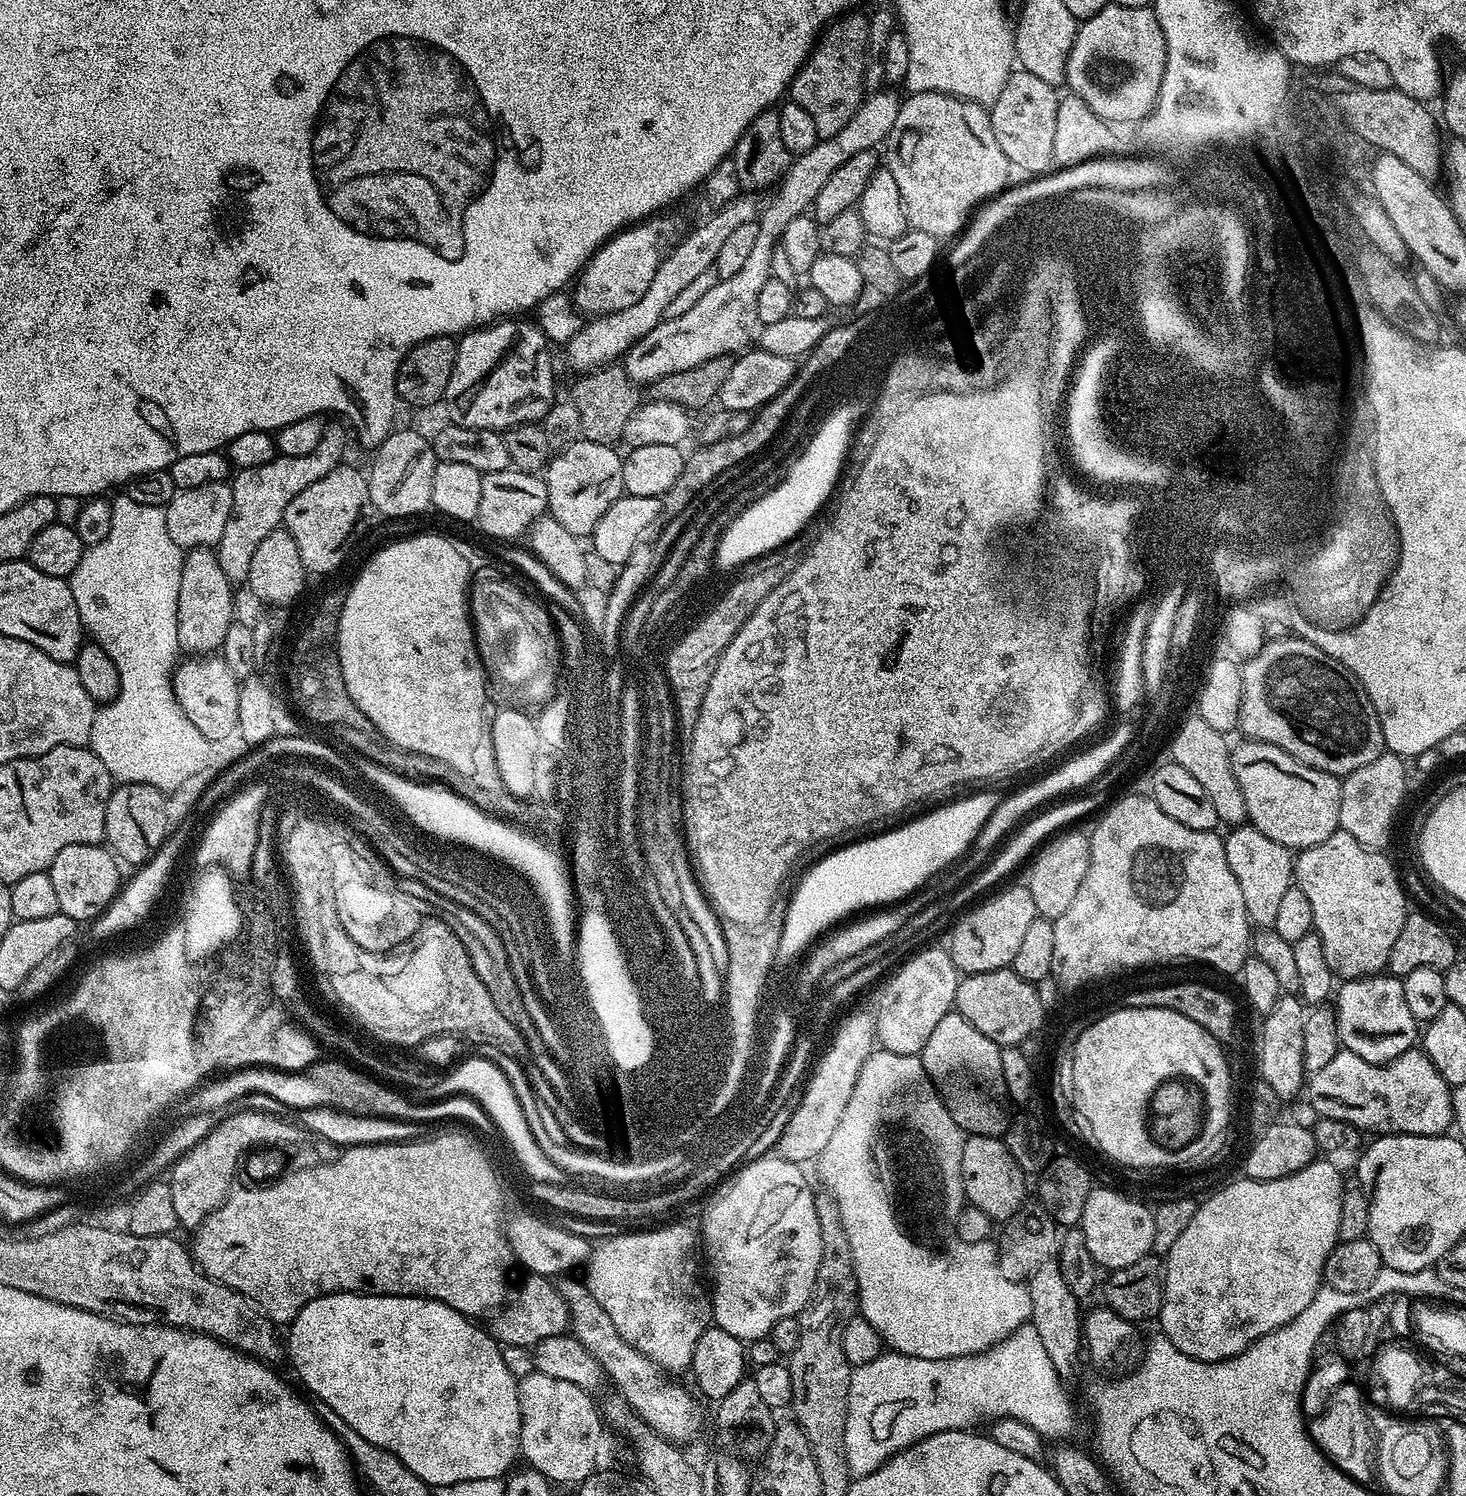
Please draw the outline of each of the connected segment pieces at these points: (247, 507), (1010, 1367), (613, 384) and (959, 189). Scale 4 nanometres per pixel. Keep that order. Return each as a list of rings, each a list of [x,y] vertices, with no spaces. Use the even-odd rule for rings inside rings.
[[[329,423],[322,442],[318,442],[318,447],[302,458],[278,454],[270,462],[266,462],[266,466],[241,468],[231,477],[230,518],[226,518],[226,530],[222,530],[222,538],[214,545],[218,564],[230,581],[247,581],[254,550],[258,550],[258,545],[261,544],[262,538],[266,538],[266,534],[277,531],[283,525],[284,511],[288,503],[298,498],[298,494],[302,494],[302,490],[306,490],[310,482],[318,482],[318,478],[330,474],[330,470],[337,468],[345,459],[344,447],[348,444],[348,436],[344,433],[345,425],[340,424]]]
[[[1031,1323],[1023,1324],[1014,1334],[985,1352],[958,1358],[914,1358],[901,1352],[885,1351],[874,1362],[853,1368],[848,1391],[848,1413],[844,1431],[844,1453],[848,1471],[853,1477],[878,1470],[894,1454],[922,1442],[927,1436],[950,1430],[972,1430],[985,1420],[1016,1418],[1026,1426],[1034,1426],[1045,1438],[1068,1438],[1076,1424],[1072,1400],[1064,1393],[1061,1377],[1056,1375],[1050,1357]]]
[[[622,366],[600,367],[596,371],[589,371],[587,374],[581,375],[579,378],[581,380],[572,388],[570,401],[578,410],[581,437],[590,442],[615,445],[623,437],[626,430],[626,422],[630,422],[630,414],[634,414],[634,410],[639,408],[642,403],[642,397],[640,397],[641,389],[636,382],[627,376],[627,371]]]
[[[945,92],[911,93],[901,103],[886,139],[887,146],[886,167],[890,174],[894,174],[894,182],[898,182],[898,194],[902,194],[909,229],[922,230],[922,234],[930,234],[940,242],[947,236],[960,236],[978,206],[1003,192],[1010,184],[1010,165],[1006,154],[1002,154],[1002,146],[998,146],[998,138],[994,138],[989,109],[973,100],[959,100]]]

